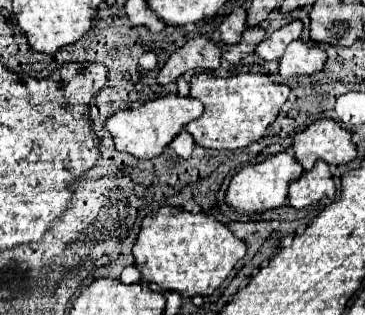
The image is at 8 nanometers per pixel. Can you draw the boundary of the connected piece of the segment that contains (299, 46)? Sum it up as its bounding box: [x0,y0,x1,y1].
[280,39,326,79]

